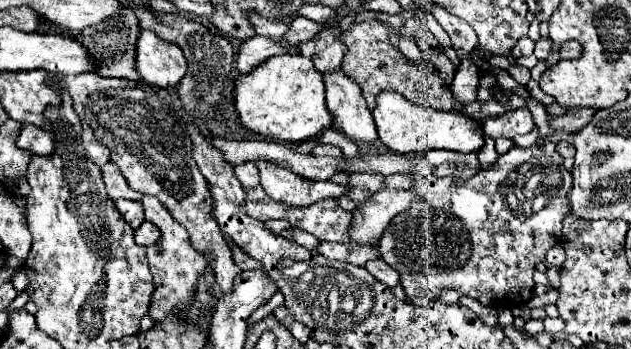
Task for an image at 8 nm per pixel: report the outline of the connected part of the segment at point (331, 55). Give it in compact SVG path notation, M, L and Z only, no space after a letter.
M323 28L319 38L313 38L311 42L303 42L299 44L301 54L311 58L315 64L315 70L319 70L321 74L333 74L339 70L343 54L345 54L345 46L339 40L339 36L343 34L341 28Z

